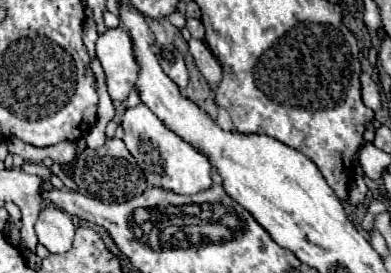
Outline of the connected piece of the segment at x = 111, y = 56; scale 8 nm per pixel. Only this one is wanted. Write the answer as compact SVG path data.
M122 27L106 29L98 35L96 57L104 69L112 101L126 101L138 79L138 65L132 53L130 35Z

